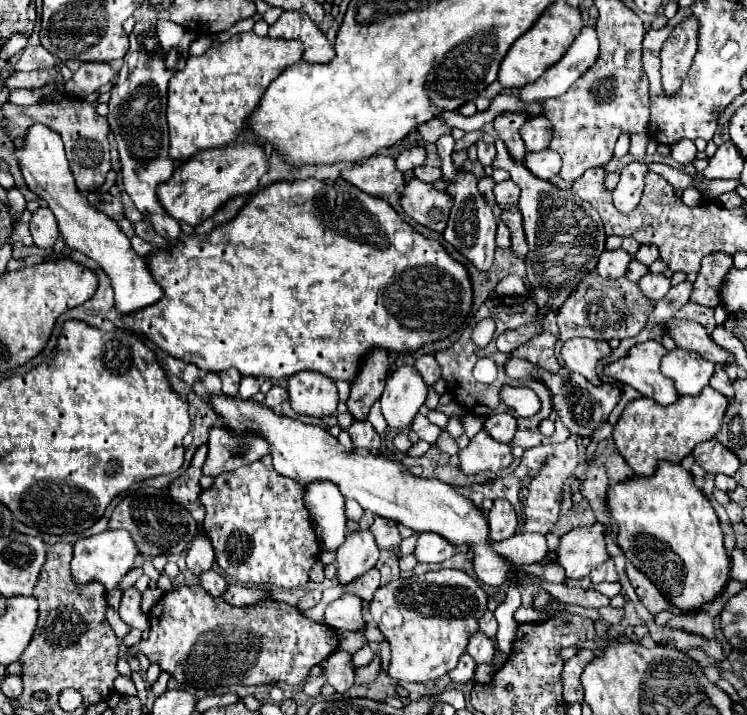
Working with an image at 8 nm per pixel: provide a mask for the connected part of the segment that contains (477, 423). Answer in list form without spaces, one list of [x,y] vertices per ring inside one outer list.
[[[466,414],[463,418],[463,424],[465,424],[465,434],[469,438],[473,438],[479,430],[483,429],[484,417],[473,416],[473,414]]]

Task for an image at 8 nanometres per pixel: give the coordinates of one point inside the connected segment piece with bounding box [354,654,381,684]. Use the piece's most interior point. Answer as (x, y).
(369, 672)

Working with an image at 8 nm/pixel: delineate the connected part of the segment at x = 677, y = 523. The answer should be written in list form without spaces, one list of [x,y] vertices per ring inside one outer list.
[[[661,462],[657,466],[657,472],[653,476],[647,476],[647,478],[629,478],[627,482],[619,482],[617,486],[611,486],[611,492],[609,492],[609,498],[607,498],[607,506],[611,508],[611,516],[613,520],[617,522],[617,542],[621,546],[621,550],[625,552],[625,556],[635,564],[637,570],[641,570],[657,588],[659,592],[671,602],[673,608],[677,608],[679,612],[683,614],[693,614],[693,612],[701,612],[707,604],[711,604],[717,596],[721,596],[721,592],[725,590],[727,582],[731,580],[731,558],[725,550],[725,544],[723,544],[723,532],[717,524],[717,514],[711,506],[711,502],[705,498],[705,494],[693,484],[693,476],[681,466],[681,464],[671,464],[671,462]]]

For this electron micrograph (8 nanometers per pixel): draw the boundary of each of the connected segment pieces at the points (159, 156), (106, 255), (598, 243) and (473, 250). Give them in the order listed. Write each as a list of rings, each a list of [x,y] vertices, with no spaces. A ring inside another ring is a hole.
[[[137,22],[129,38],[131,48],[127,50],[117,82],[113,84],[107,120],[119,148],[123,186],[127,194],[135,202],[137,210],[145,216],[145,220],[151,222],[155,232],[173,244],[179,240],[181,226],[175,218],[163,212],[163,206],[159,204],[155,190],[163,180],[169,180],[169,176],[175,170],[175,162],[169,156],[169,132],[165,118],[167,82],[177,70],[185,66],[189,58],[187,48],[195,40],[195,34],[171,22]]]
[[[33,124],[23,138],[23,146],[15,148],[15,156],[19,160],[19,168],[29,190],[45,200],[55,214],[65,244],[71,250],[79,250],[87,258],[95,260],[97,266],[111,278],[115,290],[115,308],[119,314],[131,314],[163,298],[163,290],[151,278],[145,258],[135,254],[129,238],[121,232],[117,222],[93,208],[87,198],[77,190],[73,174],[69,170],[69,162],[65,158],[61,136],[55,130],[43,124]]]
[[[495,140],[497,160],[493,168],[503,168],[511,174],[511,180],[521,188],[519,210],[523,214],[525,238],[529,252],[525,256],[527,278],[531,282],[533,300],[543,312],[549,308],[559,310],[569,298],[573,288],[595,270],[601,252],[605,250],[605,230],[599,212],[585,200],[579,200],[571,190],[561,190],[551,182],[539,180],[523,164],[513,162],[503,140]]]
[[[441,136],[437,140],[437,148],[439,148],[439,156],[443,158],[441,164],[441,172],[443,178],[449,182],[445,192],[453,198],[453,206],[451,206],[451,214],[449,214],[449,222],[447,228],[443,232],[445,240],[451,242],[463,256],[467,256],[479,270],[489,270],[493,264],[493,254],[495,254],[495,230],[497,230],[497,218],[493,214],[493,208],[485,202],[483,194],[477,188],[477,176],[469,170],[463,170],[459,166],[455,166],[451,154],[453,154],[453,146],[455,140],[453,136]]]

